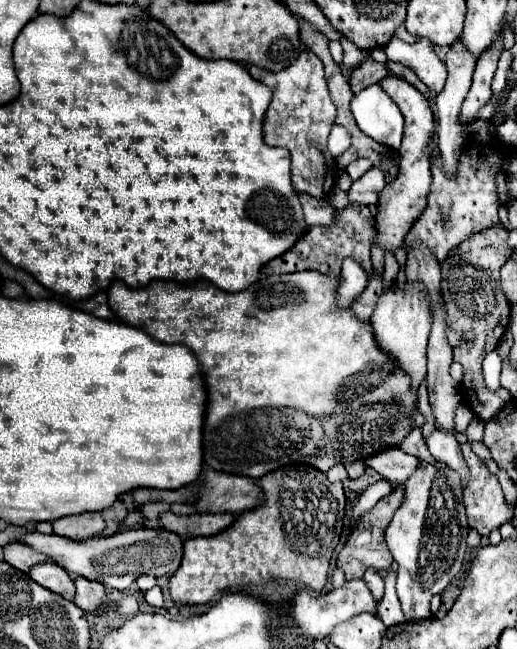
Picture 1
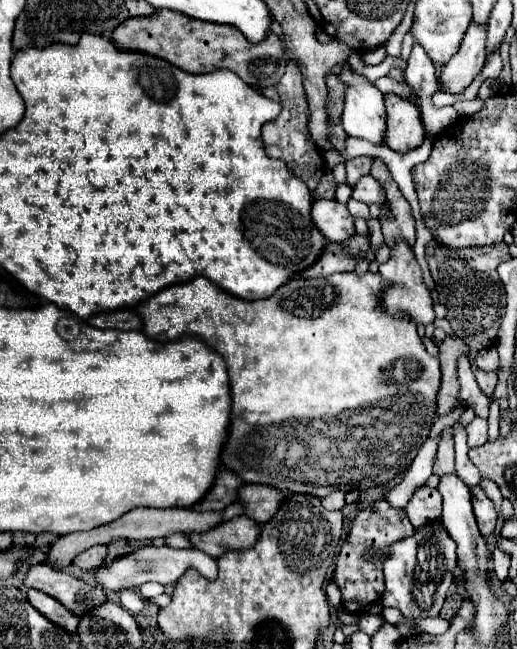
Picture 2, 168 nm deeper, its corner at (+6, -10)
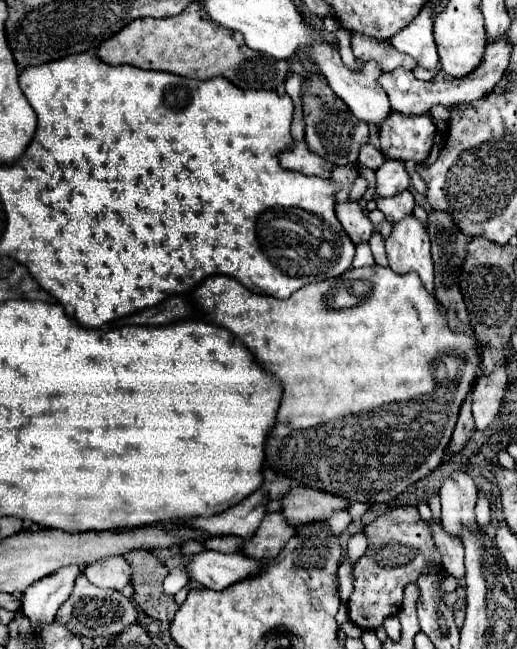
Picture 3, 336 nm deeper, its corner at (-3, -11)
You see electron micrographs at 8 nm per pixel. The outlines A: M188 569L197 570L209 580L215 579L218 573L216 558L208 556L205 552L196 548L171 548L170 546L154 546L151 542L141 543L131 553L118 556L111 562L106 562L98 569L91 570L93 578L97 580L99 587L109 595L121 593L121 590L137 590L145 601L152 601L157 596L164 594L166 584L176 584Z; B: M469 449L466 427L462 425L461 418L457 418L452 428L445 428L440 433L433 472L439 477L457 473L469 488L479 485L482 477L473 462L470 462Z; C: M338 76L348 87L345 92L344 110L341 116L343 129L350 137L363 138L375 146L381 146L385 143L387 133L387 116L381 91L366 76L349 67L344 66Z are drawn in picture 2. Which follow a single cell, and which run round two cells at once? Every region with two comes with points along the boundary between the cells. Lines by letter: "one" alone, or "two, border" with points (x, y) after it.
A: two, border (163, 587), (155, 582), (145, 582), (136, 589)
B: two, border (452, 428), (453, 464), (456, 472)
C: one

